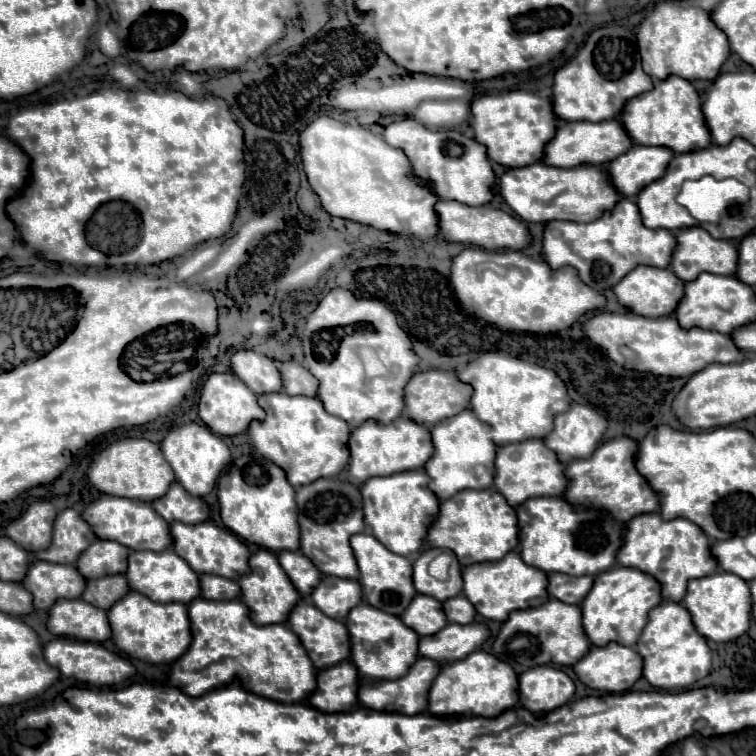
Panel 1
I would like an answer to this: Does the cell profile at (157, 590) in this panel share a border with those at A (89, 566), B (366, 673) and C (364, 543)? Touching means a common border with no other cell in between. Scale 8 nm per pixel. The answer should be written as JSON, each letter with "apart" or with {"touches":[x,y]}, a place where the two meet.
{"A":{"touches":[127,561]},"B":"apart","C":"apart"}

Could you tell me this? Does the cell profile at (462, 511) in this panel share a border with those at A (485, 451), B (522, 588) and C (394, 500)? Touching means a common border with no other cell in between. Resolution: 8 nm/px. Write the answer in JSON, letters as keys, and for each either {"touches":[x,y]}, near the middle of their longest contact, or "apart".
{"A":{"touches":[467,488]},"B":{"touches":[490,560]},"C":{"touches":[433,522]}}

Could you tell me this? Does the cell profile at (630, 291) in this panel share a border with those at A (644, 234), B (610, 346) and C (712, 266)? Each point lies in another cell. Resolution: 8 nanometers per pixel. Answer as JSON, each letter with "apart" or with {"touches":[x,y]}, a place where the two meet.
{"A":{"touches":[637,266]},"B":{"touches":[649,316]},"C":{"touches":[676,275]}}

